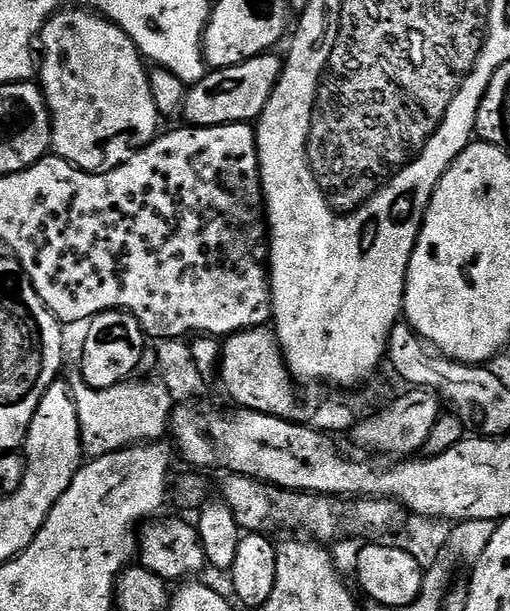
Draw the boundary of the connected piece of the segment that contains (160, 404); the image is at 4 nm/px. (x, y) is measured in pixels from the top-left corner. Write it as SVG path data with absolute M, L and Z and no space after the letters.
M81 378L75 379L72 384L72 395L76 414L80 422L80 438L82 439L82 450L87 457L103 456L119 452L125 448L132 448L136 444L148 444L158 442L163 439L162 435L167 435L170 427L170 418L176 407L173 398L162 382L156 384L134 384L127 382L117 384L115 388L90 388Z

